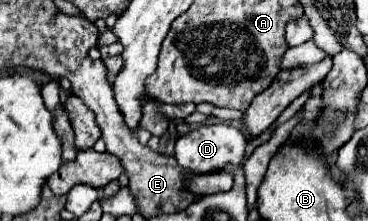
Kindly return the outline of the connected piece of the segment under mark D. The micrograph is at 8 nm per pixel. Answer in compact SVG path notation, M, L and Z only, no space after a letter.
M207 123L201 125L199 129L183 135L177 139L175 143L175 159L179 161L181 167L193 171L193 173L213 173L223 169L225 163L233 163L233 165L241 165L241 161L245 159L245 151L247 151L249 139L243 135L243 131L229 127L225 123Z

